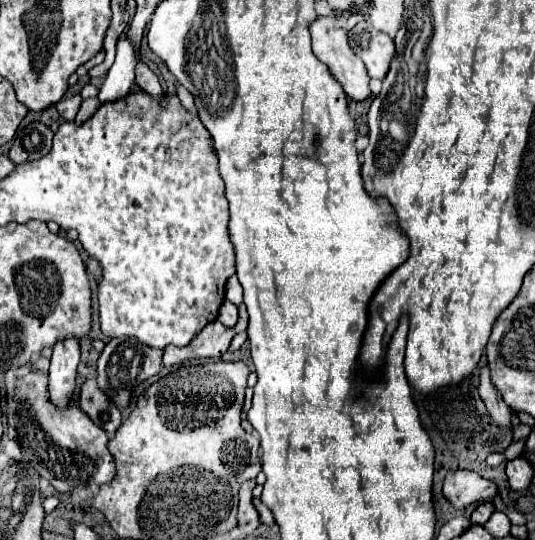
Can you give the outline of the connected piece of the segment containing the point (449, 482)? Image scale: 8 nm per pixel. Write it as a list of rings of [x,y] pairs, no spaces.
[[[448,471],[444,477],[444,487],[442,487],[444,497],[456,507],[464,509],[474,501],[492,501],[494,495],[498,493],[498,485],[482,479],[474,471]]]

